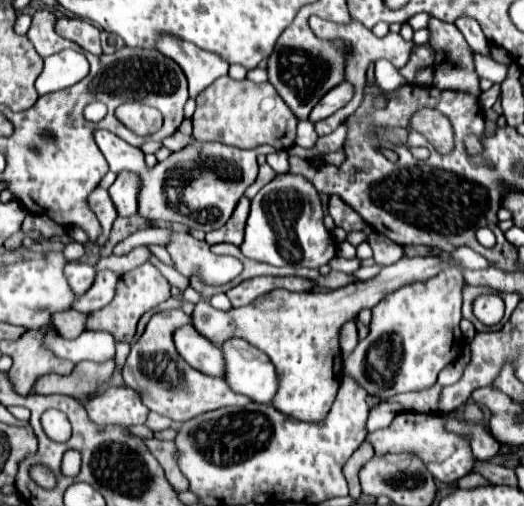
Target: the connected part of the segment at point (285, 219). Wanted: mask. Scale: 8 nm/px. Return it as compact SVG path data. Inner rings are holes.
M278 174L252 198L246 236L240 250L252 260L272 266L304 266L318 270L336 256L336 240L324 228L322 218L320 194L304 176Z

